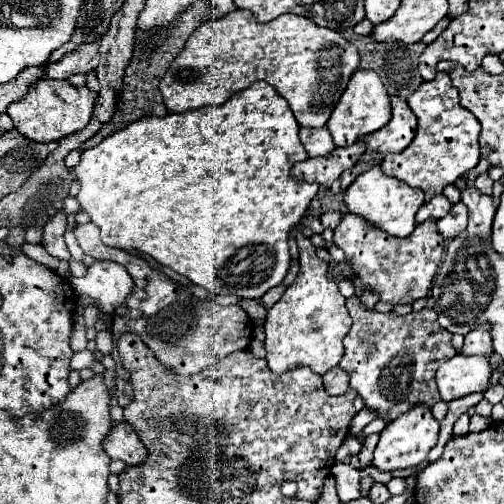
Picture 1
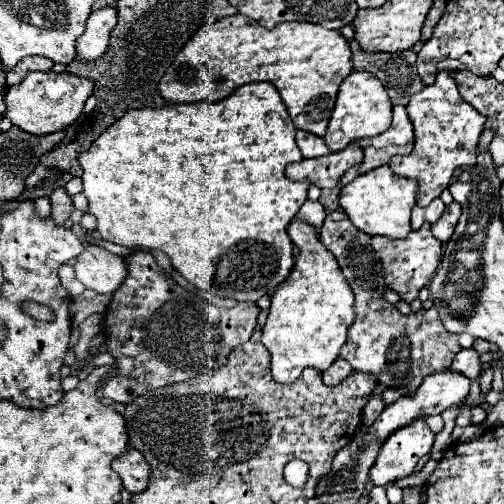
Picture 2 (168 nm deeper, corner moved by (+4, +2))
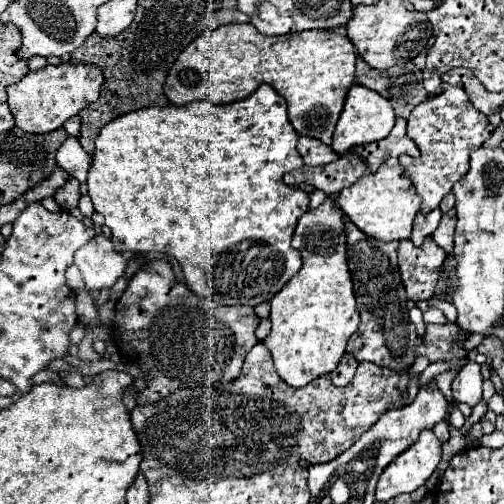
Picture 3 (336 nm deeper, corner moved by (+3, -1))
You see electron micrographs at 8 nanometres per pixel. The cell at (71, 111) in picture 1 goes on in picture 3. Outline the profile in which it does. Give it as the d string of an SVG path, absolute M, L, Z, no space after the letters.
M63 62L59 66L47 64L43 70L29 72L21 82L7 86L7 104L15 116L15 122L21 130L29 134L45 134L61 128L71 116L79 114L93 100L99 98L103 84L101 70L93 64L69 64Z

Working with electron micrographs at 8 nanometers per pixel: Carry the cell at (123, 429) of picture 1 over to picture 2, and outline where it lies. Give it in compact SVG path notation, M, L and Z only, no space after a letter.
M128 449L124 455L112 461L112 469L122 477L122 485L128 493L146 491L150 479L150 465L144 461L140 451Z

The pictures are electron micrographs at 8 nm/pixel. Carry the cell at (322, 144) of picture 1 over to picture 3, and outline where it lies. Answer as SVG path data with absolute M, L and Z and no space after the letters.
M301 136L301 138L299 138L297 150L299 150L299 154L303 156L305 166L323 166L323 164L329 164L329 162L333 162L333 160L339 158L339 156L331 150L331 146L323 144L323 142L317 140L317 138L307 138L307 136Z

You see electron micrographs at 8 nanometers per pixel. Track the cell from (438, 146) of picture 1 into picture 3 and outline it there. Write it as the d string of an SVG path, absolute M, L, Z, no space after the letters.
M443 84L443 92L417 104L407 120L407 136L421 150L419 158L401 156L399 162L405 174L413 180L417 194L421 196L421 212L435 210L441 198L451 192L453 184L459 182L469 170L469 154L477 150L493 132L493 124L485 114L473 108L463 86Z

